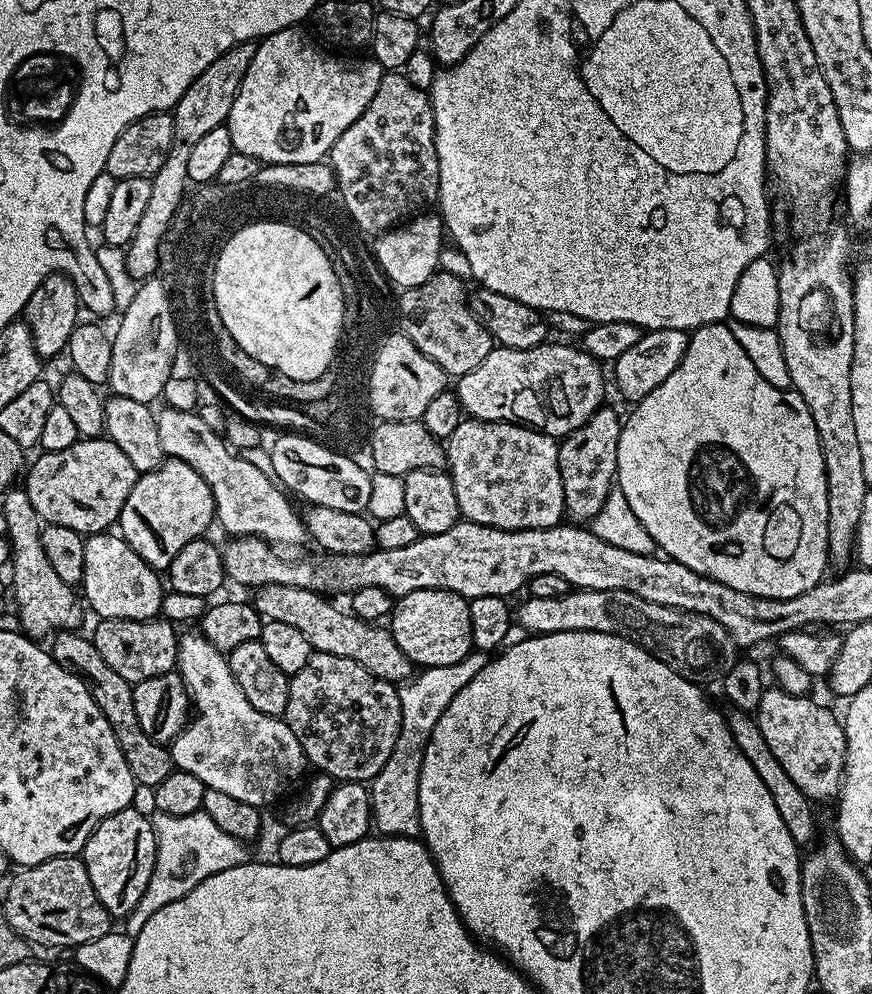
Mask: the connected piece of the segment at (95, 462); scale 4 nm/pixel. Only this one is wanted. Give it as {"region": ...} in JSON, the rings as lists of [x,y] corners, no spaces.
{"region":[[[81,438],[74,446],[66,446],[66,450],[53,452],[41,451],[36,461],[26,468],[28,481],[22,486],[30,494],[30,506],[38,510],[41,521],[45,525],[57,524],[81,534],[95,534],[109,531],[119,521],[122,506],[126,506],[126,498],[130,498],[130,490],[134,490],[134,482],[138,473],[134,470],[130,458],[114,446],[107,438]]]}

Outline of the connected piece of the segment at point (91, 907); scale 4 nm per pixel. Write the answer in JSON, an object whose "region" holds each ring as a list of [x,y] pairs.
{"region":[[[79,855],[50,858],[41,864],[20,868],[17,873],[4,892],[2,910],[10,926],[14,926],[16,933],[29,944],[45,944],[48,948],[74,950],[80,944],[94,942],[94,938],[102,938],[102,934],[113,931],[113,917],[108,915],[106,906],[98,902],[98,894],[94,894],[94,886],[90,886],[90,874]]]}

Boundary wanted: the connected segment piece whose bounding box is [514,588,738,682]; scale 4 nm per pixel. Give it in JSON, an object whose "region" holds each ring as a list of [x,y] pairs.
{"region":[[[582,588],[570,590],[558,598],[538,598],[528,596],[515,609],[514,620],[528,634],[545,636],[559,632],[597,632],[610,634],[615,632],[643,646],[654,658],[666,662],[670,670],[682,674],[688,680],[705,682],[704,680],[723,681],[724,675],[736,664],[738,645],[730,638],[726,626],[718,626],[714,618],[706,618],[706,614],[694,614],[686,610],[678,610],[670,606],[658,606],[658,602],[646,602],[646,598],[638,598],[638,594],[630,594],[626,590],[590,590]]]}

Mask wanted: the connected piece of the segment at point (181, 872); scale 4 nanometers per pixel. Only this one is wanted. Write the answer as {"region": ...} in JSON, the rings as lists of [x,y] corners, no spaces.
{"region":[[[203,810],[185,816],[171,816],[155,812],[150,817],[152,829],[156,835],[156,861],[154,870],[150,874],[150,882],[146,882],[146,890],[142,898],[138,898],[138,906],[123,921],[123,931],[129,936],[136,937],[146,926],[146,921],[162,906],[170,906],[170,902],[178,902],[198,882],[206,882],[210,874],[222,874],[222,870],[230,870],[239,864],[249,863],[250,856],[246,849],[245,841],[230,838],[226,830],[221,830]]]}

